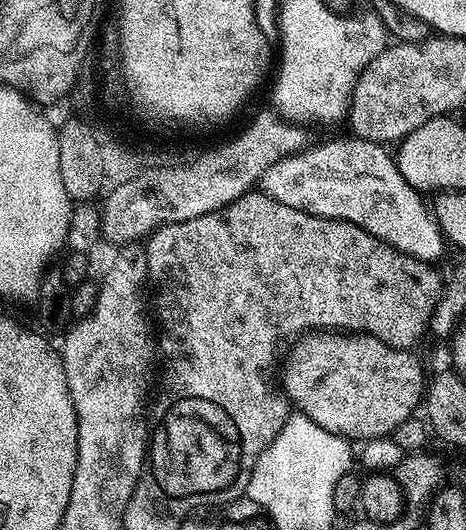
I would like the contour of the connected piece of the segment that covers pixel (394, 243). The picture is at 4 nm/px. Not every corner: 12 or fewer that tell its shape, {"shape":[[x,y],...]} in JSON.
{"shape":[[385,145],[268,168],[268,196],[437,263],[448,243]]}

